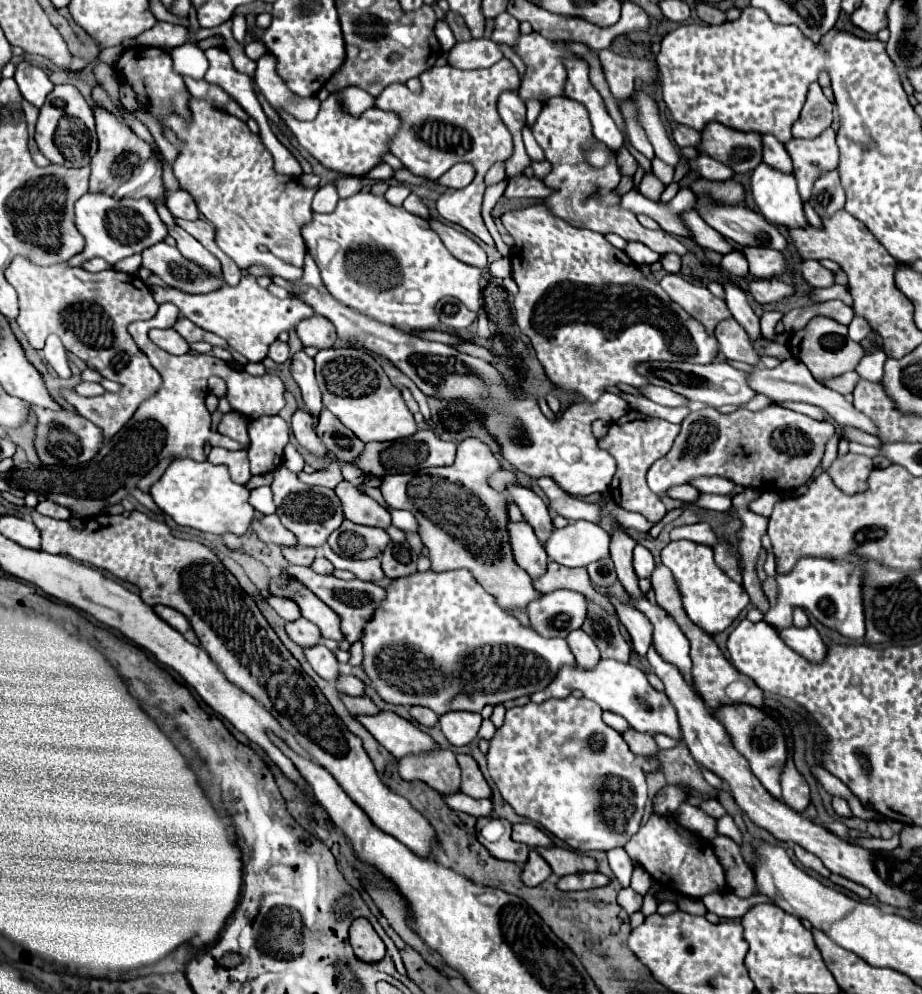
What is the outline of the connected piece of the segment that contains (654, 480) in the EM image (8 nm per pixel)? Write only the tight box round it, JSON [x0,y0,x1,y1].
[648,406,832,496]

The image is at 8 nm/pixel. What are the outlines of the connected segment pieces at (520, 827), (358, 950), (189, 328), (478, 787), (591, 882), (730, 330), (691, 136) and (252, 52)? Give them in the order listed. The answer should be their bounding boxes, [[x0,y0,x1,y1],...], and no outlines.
[[512,822,552,848],[350,918,386,962],[174,318,216,347],[456,754,490,798],[556,872,608,890],[716,316,760,366],[672,126,700,148],[245,41,267,61]]

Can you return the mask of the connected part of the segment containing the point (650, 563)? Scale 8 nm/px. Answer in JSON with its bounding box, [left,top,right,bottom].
[634,546,654,578]

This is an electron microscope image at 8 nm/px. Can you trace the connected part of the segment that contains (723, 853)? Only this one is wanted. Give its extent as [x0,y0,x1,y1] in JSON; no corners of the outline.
[712,836,756,898]

